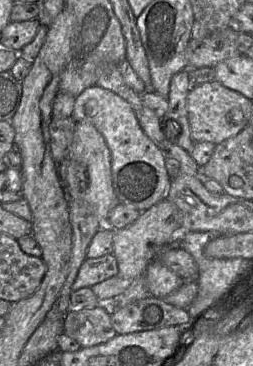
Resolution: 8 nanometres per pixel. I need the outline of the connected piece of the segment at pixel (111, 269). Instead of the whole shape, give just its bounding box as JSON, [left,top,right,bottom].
[72,254,118,291]

